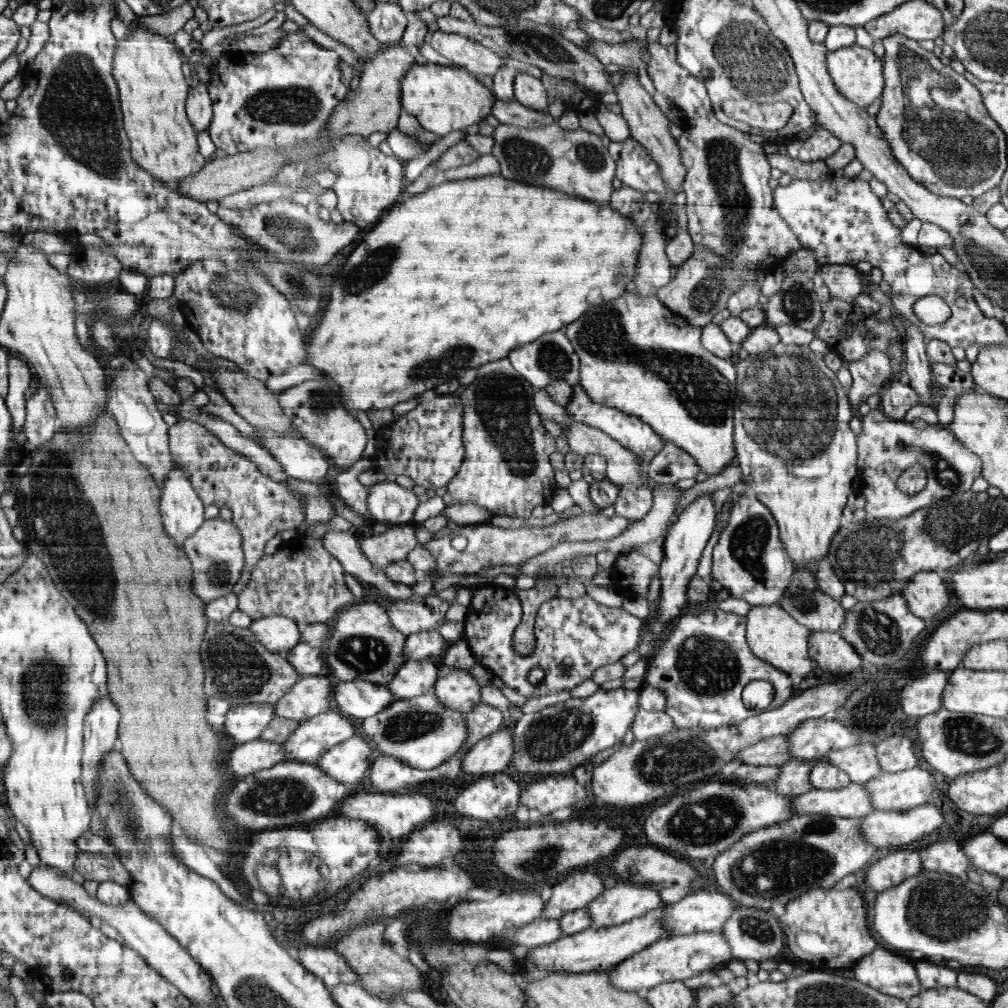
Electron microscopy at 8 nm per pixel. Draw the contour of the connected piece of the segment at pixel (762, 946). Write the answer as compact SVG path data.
M738 906L730 919L726 919L725 926L720 931L732 946L734 960L749 958L759 962L766 959L774 959L782 950L785 943L785 934L780 926L778 918L770 909L766 911L754 907Z

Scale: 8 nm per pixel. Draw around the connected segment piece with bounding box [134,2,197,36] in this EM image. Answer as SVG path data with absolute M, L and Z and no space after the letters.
M185 3L182 7L174 8L173 11L155 16L142 16L136 18L136 27L146 28L147 31L160 34L161 36L173 36L179 30L183 30L186 22L194 18L194 3Z

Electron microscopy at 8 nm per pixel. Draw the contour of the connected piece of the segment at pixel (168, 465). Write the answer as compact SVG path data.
M123 359L123 367L119 372L110 369L110 398L108 412L115 418L120 426L121 436L133 449L134 456L153 473L157 486L163 488L170 471L175 466L172 450L169 448L169 426L162 420L162 414L156 408L154 396L148 388L148 376L134 361Z

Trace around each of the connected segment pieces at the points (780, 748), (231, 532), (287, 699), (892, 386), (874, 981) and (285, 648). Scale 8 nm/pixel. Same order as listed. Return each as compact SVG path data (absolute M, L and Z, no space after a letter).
M774 735L760 740L738 751L735 756L740 764L752 766L780 766L790 758L793 757L787 735Z
M227 515L216 519L205 520L195 533L186 539L183 550L194 568L194 592L206 600L206 604L216 598L232 592L241 579L240 572L244 568L243 546L240 546L240 529L230 522Z
M330 676L300 677L294 686L290 687L290 691L274 704L277 717L303 721L322 715L330 706L330 694Z
M893 379L881 393L880 409L892 420L902 421L905 414L920 402L918 393L908 384Z
M874 949L852 971L855 980L890 997L908 1000L922 991L914 959L888 950Z
M272 615L253 621L249 630L264 648L286 657L287 652L300 642L301 636L298 624L291 619L289 616Z

